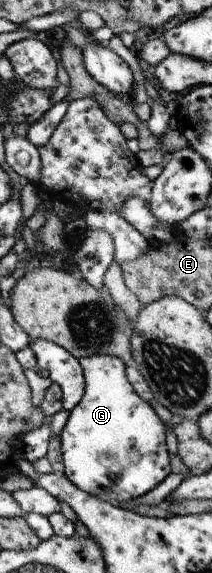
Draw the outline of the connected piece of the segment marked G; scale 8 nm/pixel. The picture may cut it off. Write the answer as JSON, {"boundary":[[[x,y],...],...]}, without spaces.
{"boundary":[[[91,355],[79,359],[85,376],[85,391],[79,403],[69,412],[61,430],[61,455],[64,475],[73,485],[105,501],[127,502],[149,493],[172,472],[170,454],[165,444],[167,424],[131,385],[126,365],[115,356]]]}

